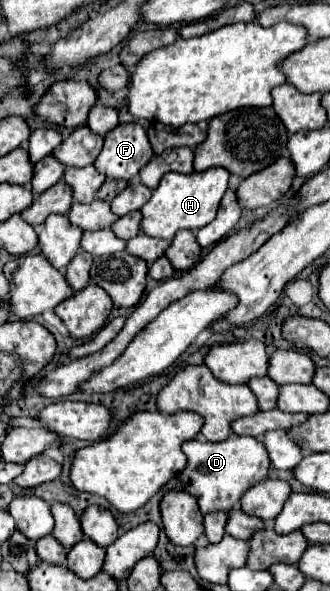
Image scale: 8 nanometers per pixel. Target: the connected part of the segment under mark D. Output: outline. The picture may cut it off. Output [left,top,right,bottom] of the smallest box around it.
[179,434,271,514]

